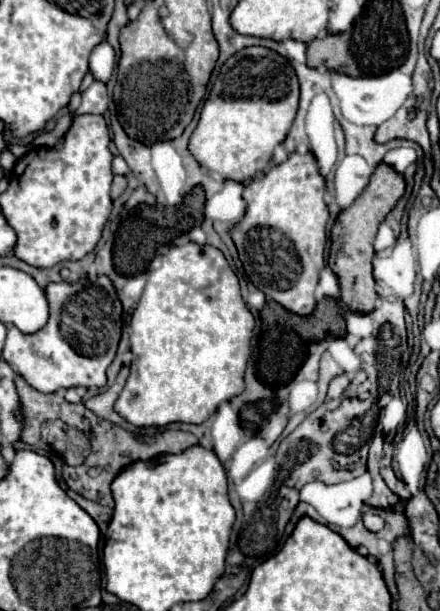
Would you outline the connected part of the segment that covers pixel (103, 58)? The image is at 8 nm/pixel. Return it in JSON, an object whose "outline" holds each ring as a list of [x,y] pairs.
{"outline":[[[103,41],[93,49],[89,57],[89,73],[93,75],[93,79],[107,83],[113,73],[113,67],[115,67],[115,51],[107,41]]]}

